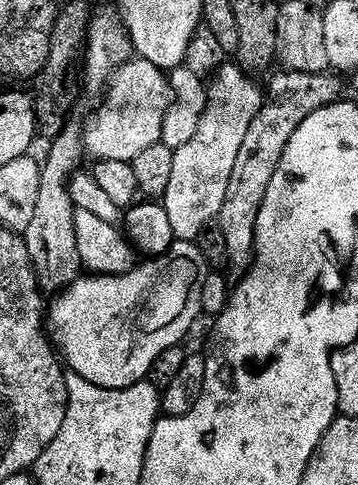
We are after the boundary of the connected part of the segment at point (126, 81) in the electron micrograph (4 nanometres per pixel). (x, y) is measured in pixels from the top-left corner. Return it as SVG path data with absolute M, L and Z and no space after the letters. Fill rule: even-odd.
M140 58L130 59L129 63L118 68L113 73L108 85L107 93L109 97L101 104L101 109L97 112L97 117L90 122L89 128L84 133L85 151L94 161L114 160L115 162L132 162L139 154L143 154L151 146L161 143L163 134L163 122L165 121L165 111L171 103L171 84L166 73L155 67L151 62Z

